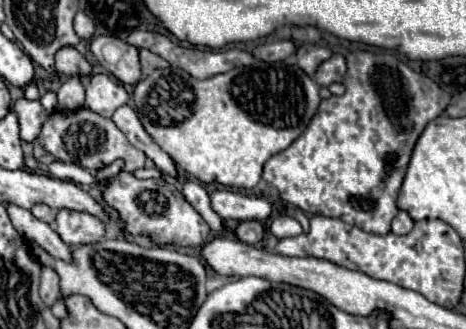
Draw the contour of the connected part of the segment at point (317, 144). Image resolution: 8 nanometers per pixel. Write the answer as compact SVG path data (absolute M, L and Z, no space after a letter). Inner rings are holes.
M351 52L347 56L347 74L343 84L347 88L345 94L321 100L321 106L307 130L289 148L267 160L263 180L269 186L275 186L285 202L301 208L303 212L337 218L371 234L387 234L391 232L391 220L397 214L395 200L413 146L427 122L447 108L449 94L431 78L413 72L405 62L397 60L389 52Z

